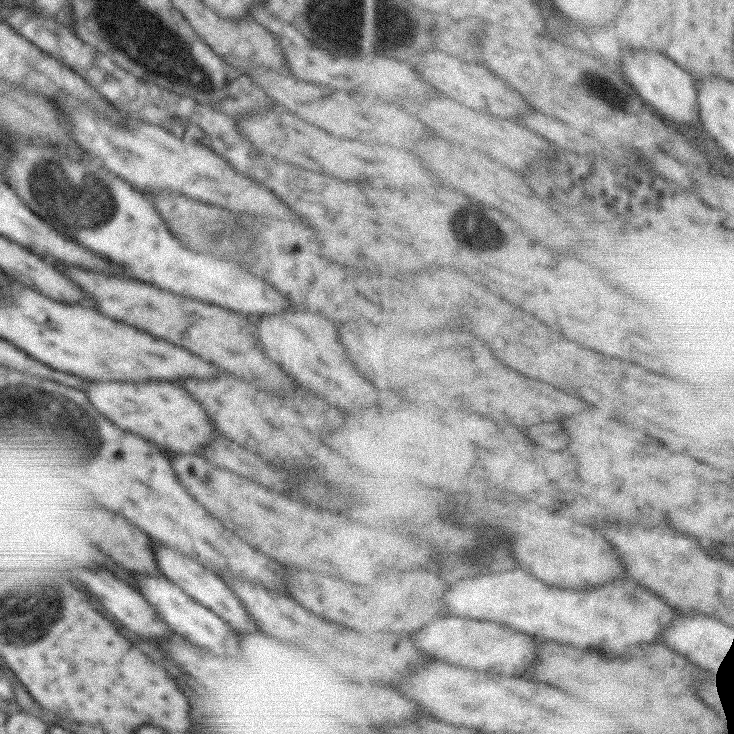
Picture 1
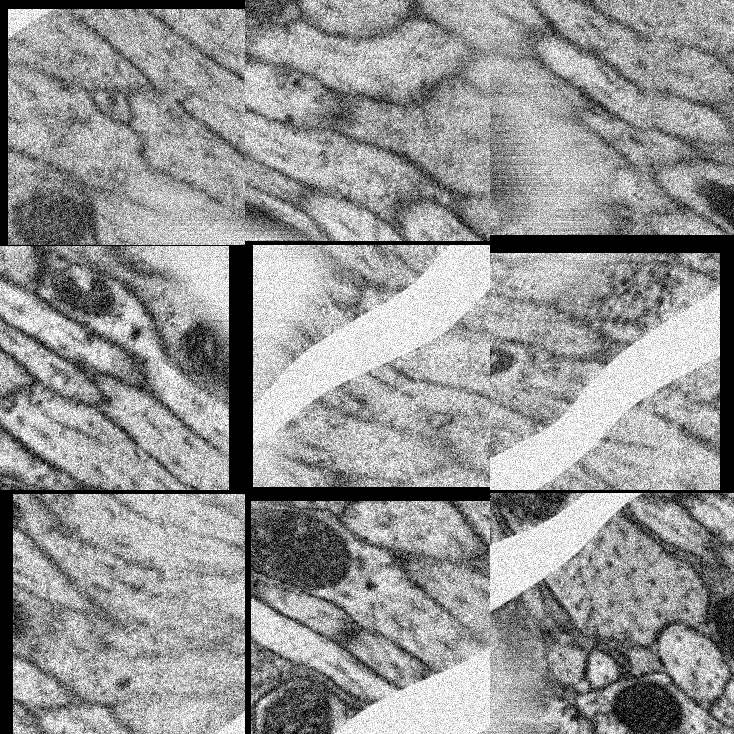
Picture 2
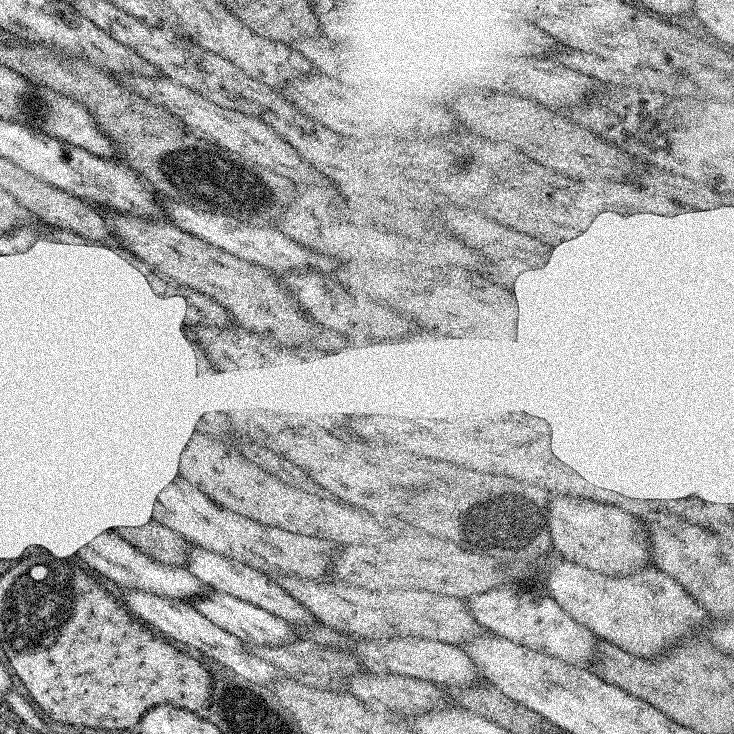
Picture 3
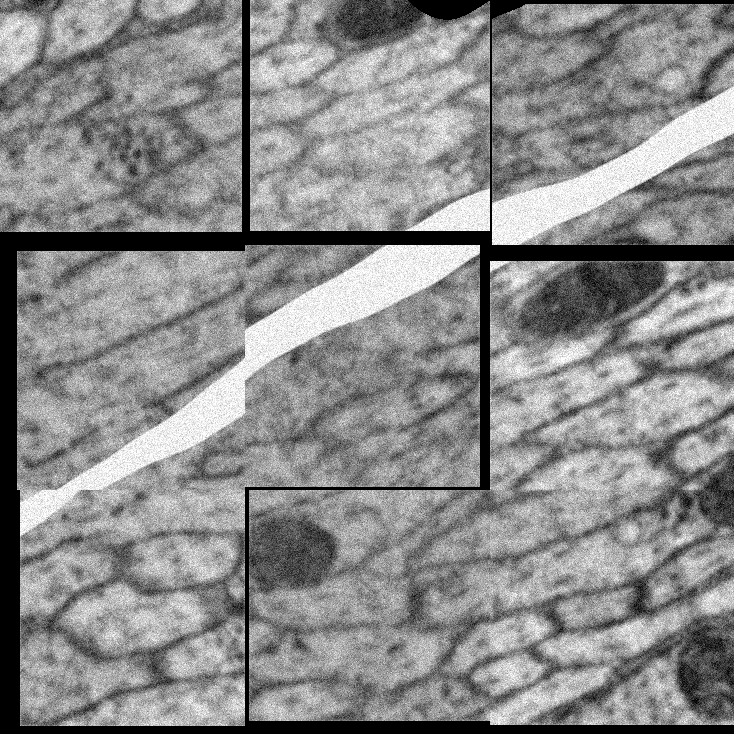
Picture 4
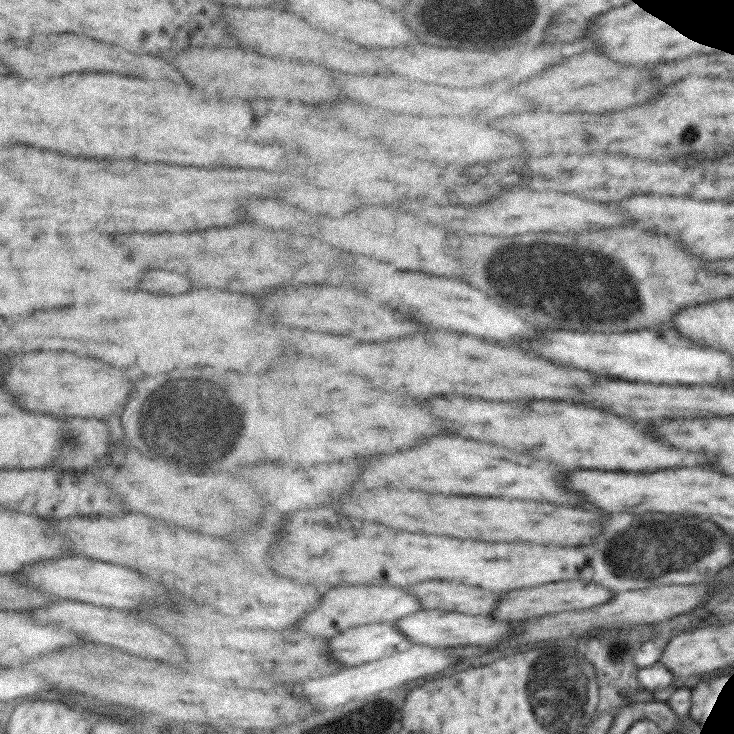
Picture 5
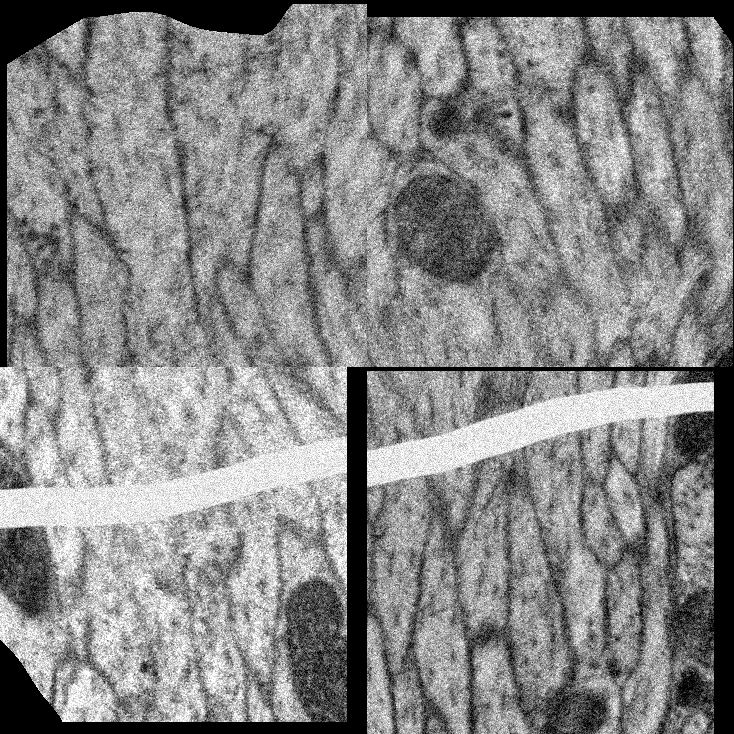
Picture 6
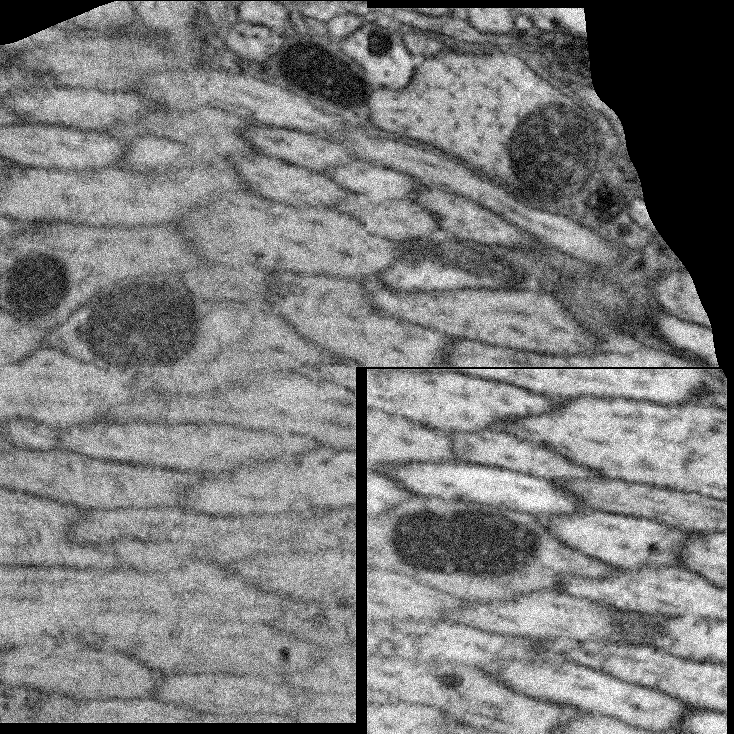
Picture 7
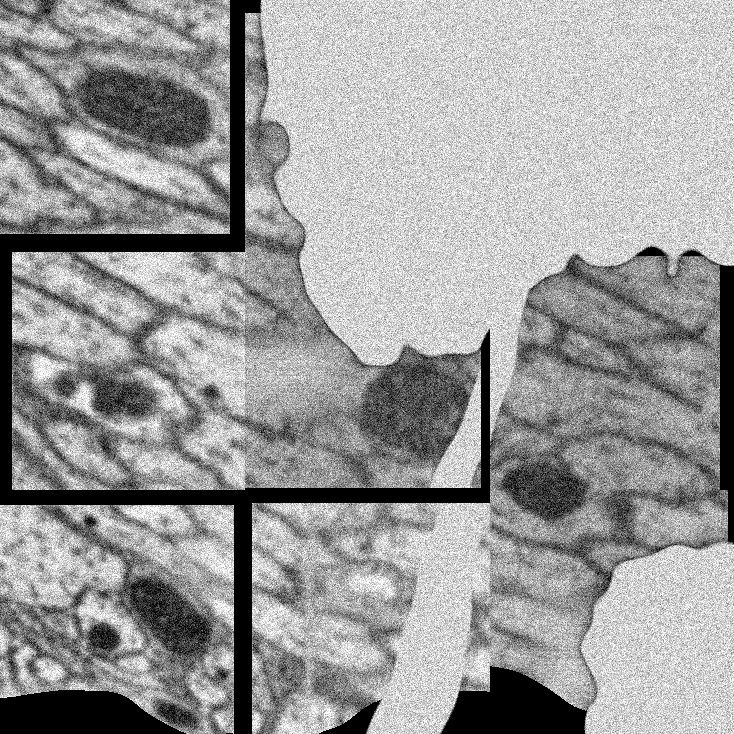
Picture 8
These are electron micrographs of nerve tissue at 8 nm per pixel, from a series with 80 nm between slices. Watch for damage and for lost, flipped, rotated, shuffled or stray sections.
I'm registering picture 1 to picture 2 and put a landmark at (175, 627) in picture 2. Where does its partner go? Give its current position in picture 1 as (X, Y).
(392, 253)

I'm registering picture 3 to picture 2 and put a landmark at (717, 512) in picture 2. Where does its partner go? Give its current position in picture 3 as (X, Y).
(209, 602)

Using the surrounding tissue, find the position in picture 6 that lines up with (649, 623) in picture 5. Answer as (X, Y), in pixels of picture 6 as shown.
(667, 723)

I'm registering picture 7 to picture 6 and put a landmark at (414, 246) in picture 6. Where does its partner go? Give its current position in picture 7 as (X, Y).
(159, 357)

